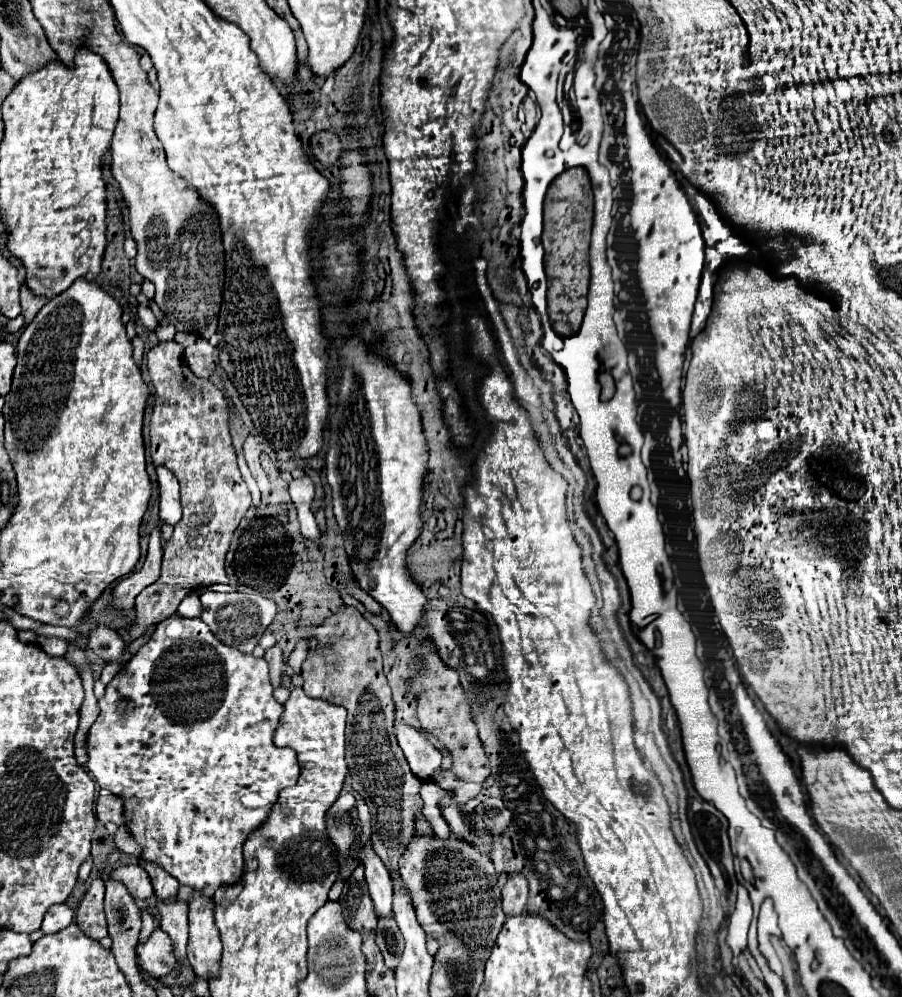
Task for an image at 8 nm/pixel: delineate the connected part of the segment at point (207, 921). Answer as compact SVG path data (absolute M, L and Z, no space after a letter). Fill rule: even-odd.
M201 894L189 900L189 962L199 978L217 978L221 964L221 940L213 922L213 902Z

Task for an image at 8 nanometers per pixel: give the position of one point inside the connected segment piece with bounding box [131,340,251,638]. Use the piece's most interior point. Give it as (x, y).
(189, 429)

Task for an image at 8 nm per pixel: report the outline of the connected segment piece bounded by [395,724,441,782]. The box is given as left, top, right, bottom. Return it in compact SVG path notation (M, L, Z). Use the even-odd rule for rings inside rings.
M397 724L397 742L411 766L415 778L429 782L441 766L441 752L413 726Z

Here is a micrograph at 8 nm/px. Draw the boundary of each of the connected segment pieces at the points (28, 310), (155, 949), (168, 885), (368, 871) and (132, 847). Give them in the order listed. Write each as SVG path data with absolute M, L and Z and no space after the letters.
M27 284L21 286L21 308L23 308L23 316L25 316L25 324L29 324L33 320L33 316L47 304L45 296L37 296L29 290Z
M155 930L149 936L149 940L143 946L139 946L137 952L139 952L141 966L155 978L171 974L177 966L177 960L173 956L171 938L163 930Z
M141 862L139 864L147 870L151 882L153 882L153 888L155 888L155 896L159 902L167 902L167 900L175 900L177 898L177 890L179 890L179 884L173 876L169 876L165 870L161 870L157 864L151 864L151 862Z
M365 846L359 854L359 862L365 866L365 880L369 884L369 894L373 898L377 916L393 916L391 900L393 900L393 884L389 872L381 858L373 852L371 846Z
M119 826L117 828L117 832L115 832L115 844L117 844L117 848L121 850L121 852L125 852L125 854L133 854L133 856L139 856L139 846L137 846L137 842L131 838L131 834L129 834L129 830L125 828L125 826Z

